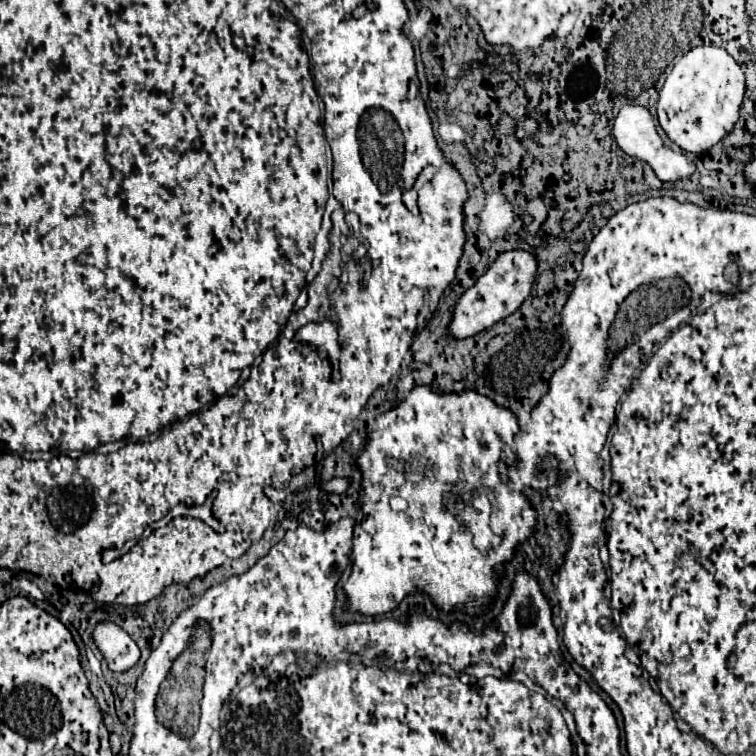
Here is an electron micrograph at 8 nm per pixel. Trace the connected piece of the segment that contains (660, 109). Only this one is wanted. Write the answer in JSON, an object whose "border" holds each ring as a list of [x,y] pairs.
{"border":[[[695,47],[689,53],[681,57],[681,61],[673,67],[673,71],[667,75],[665,85],[659,93],[659,103],[657,103],[657,119],[667,137],[679,145],[687,153],[705,153],[707,147],[717,145],[727,131],[733,129],[733,125],[739,119],[739,109],[743,103],[745,95],[745,75],[741,67],[735,63],[735,59],[721,47]]]}

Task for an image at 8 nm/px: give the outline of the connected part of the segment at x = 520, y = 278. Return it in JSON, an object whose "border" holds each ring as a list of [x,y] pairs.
{"border":[[[507,251],[497,257],[497,261],[475,281],[473,287],[469,287],[459,299],[453,309],[451,321],[447,325],[449,335],[453,339],[465,339],[481,333],[483,329],[489,329],[493,323],[509,317],[519,309],[519,305],[529,297],[531,285],[535,281],[537,273],[537,261],[533,253],[527,251]]]}

